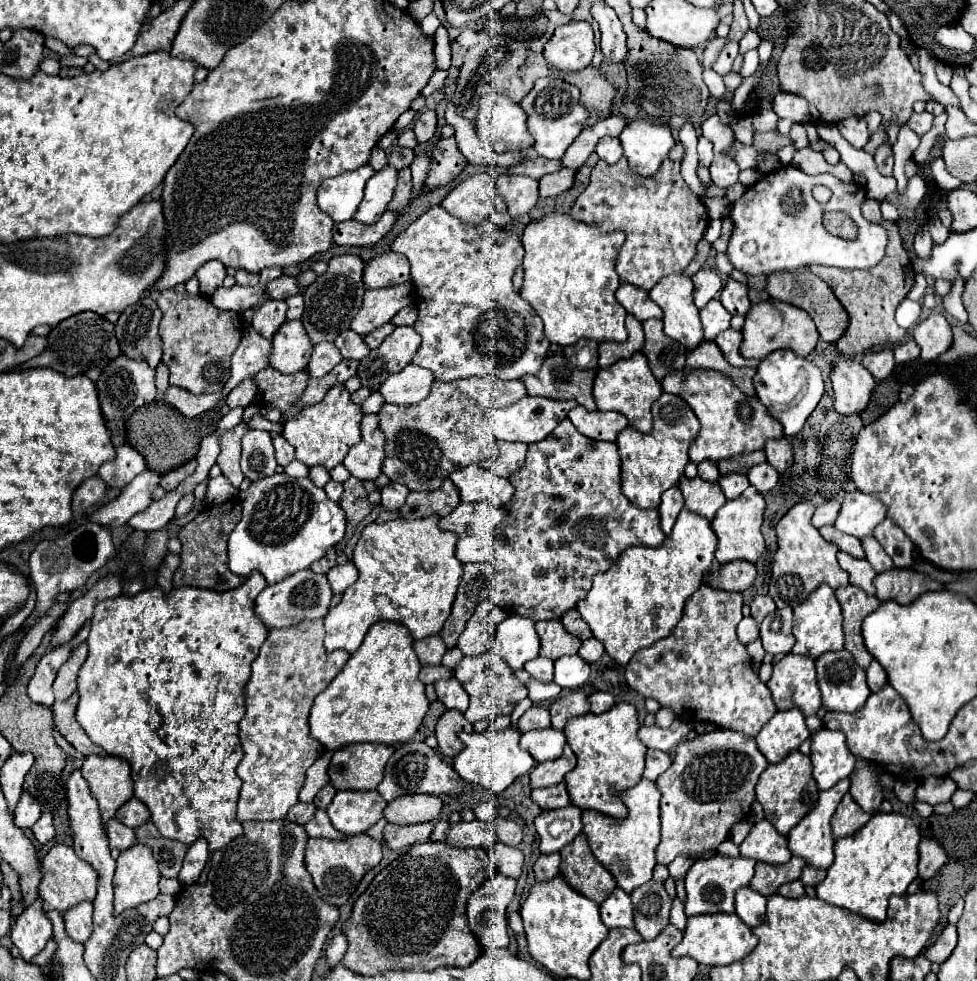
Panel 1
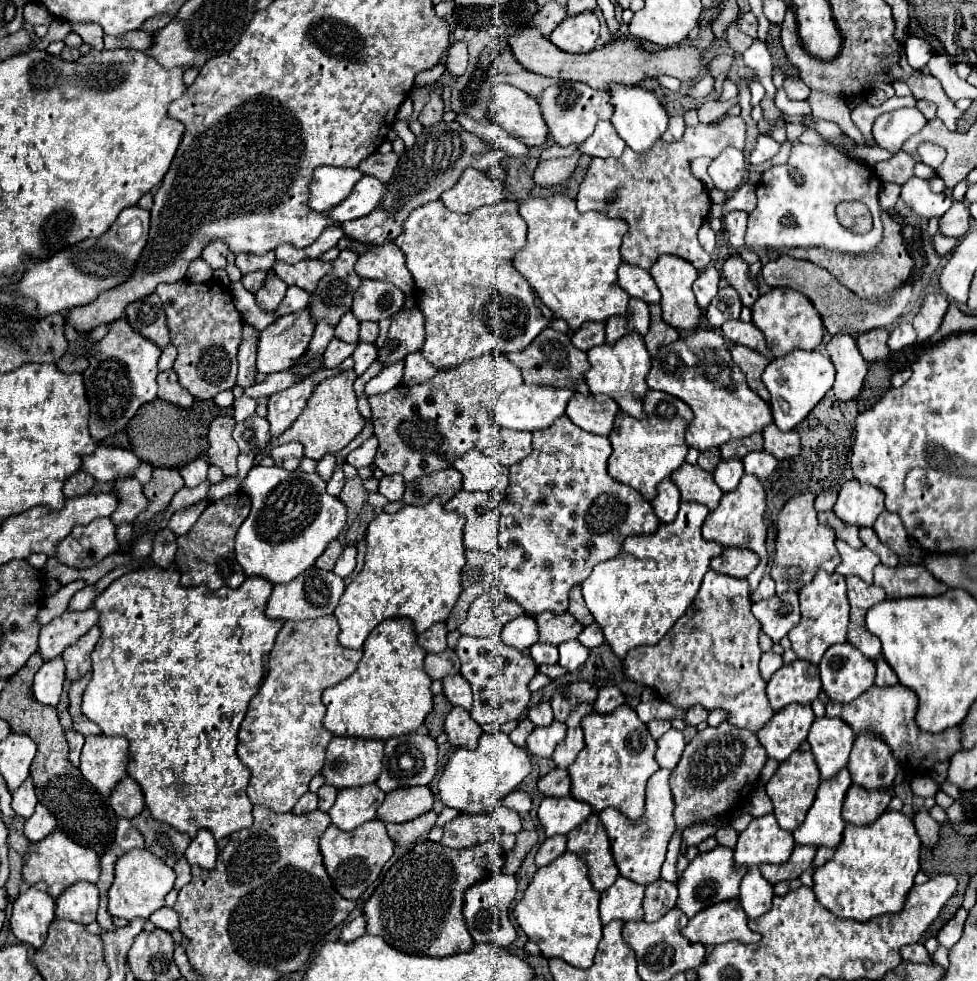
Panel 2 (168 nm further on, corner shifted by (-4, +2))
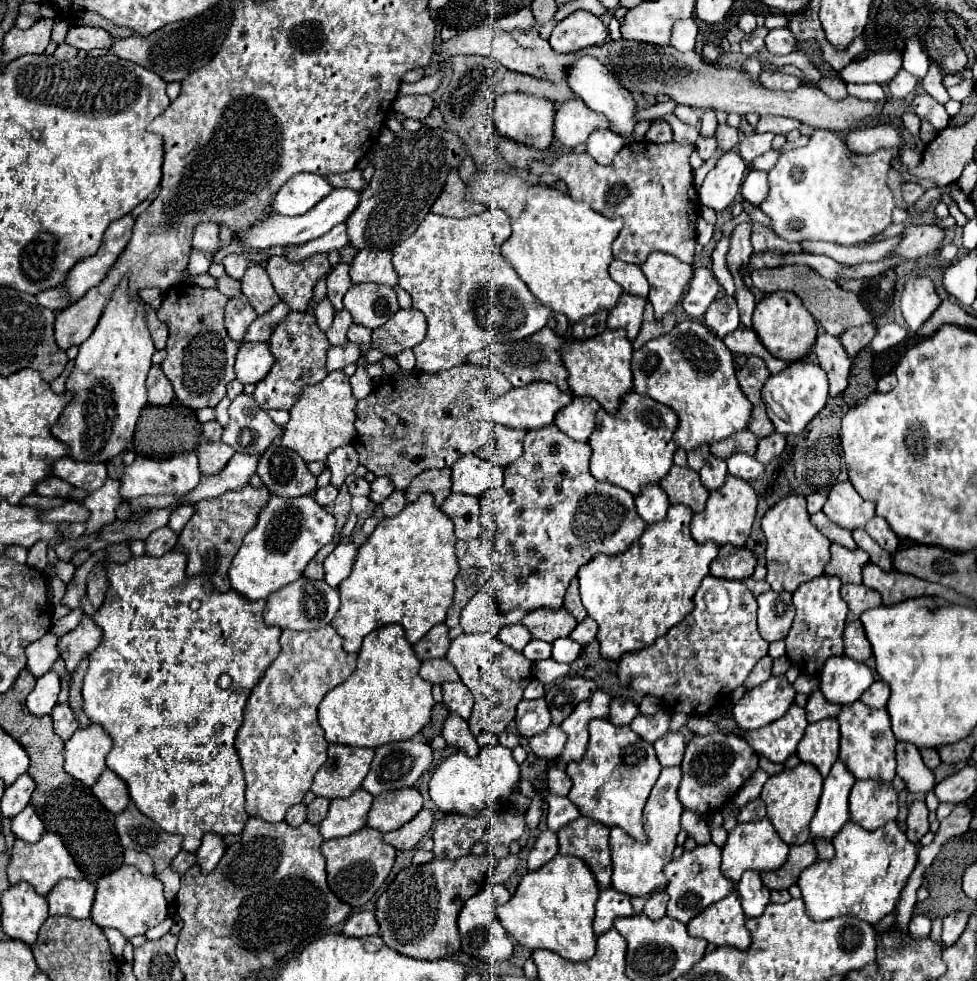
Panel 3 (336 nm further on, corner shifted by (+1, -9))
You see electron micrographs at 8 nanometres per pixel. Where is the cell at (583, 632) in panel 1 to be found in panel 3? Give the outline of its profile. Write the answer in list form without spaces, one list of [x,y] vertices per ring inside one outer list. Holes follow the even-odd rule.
[[[572,580],[566,596],[564,596],[564,608],[580,622],[586,618],[586,612],[584,612],[584,606],[580,602],[580,596],[578,596],[578,580]]]

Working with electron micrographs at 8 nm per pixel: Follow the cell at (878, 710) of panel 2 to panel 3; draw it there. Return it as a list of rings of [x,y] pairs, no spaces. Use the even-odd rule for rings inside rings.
[[[820,690],[810,694],[808,704],[806,704],[806,716],[808,716],[810,722],[820,722],[820,720],[826,720],[826,718],[838,718],[840,710],[842,710],[840,706],[828,704],[828,700],[824,700]]]

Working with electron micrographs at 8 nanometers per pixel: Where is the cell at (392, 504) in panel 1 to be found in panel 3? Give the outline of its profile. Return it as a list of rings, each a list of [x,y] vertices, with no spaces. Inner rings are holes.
[[[376,478],[372,482],[372,490],[370,490],[370,500],[376,504],[382,504],[390,494],[394,492],[394,484],[388,478]]]

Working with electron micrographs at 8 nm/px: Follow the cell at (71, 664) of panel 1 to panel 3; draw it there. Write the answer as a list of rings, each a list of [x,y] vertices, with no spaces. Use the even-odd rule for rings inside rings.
[[[84,616],[82,624],[72,632],[64,634],[58,642],[58,650],[66,664],[66,670],[72,674],[78,668],[80,660],[84,656],[90,656],[90,652],[98,648],[100,640],[102,640],[100,628],[96,628],[96,624],[88,616]]]

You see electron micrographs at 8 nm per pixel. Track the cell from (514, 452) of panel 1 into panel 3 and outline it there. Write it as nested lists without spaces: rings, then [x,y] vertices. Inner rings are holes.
[[[498,424],[492,430],[492,442],[486,448],[482,448],[478,456],[488,458],[500,468],[506,468],[508,464],[518,460],[520,454],[524,452],[524,446],[522,446],[524,436],[526,436],[524,430],[514,430]]]

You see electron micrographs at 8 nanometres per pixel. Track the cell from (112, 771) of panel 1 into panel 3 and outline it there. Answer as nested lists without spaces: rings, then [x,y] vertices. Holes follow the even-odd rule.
[[[90,724],[84,730],[76,730],[68,744],[64,744],[64,770],[82,784],[92,786],[100,778],[100,772],[104,772],[110,750],[112,740],[100,726]]]

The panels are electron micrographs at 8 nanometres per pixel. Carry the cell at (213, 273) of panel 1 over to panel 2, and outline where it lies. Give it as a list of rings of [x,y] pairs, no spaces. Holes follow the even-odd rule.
[[[213,239],[211,243],[205,245],[205,251],[201,253],[201,257],[211,265],[211,269],[219,269],[227,265],[227,245],[221,239]]]

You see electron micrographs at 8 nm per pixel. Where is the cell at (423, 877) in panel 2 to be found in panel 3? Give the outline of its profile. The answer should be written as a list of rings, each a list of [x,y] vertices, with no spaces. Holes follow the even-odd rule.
[[[486,852],[482,856],[468,854],[458,860],[434,858],[432,862],[400,870],[396,880],[392,880],[376,900],[374,914],[384,944],[404,956],[420,960],[442,960],[458,954],[462,950],[456,926],[458,912],[470,896],[480,892],[494,866],[496,858]]]

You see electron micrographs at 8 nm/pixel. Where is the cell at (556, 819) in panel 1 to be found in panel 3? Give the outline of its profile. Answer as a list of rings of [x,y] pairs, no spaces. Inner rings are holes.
[[[548,794],[546,804],[548,804],[546,824],[548,824],[548,830],[552,832],[558,832],[564,824],[570,824],[570,820],[576,820],[580,816],[578,808],[566,796]]]

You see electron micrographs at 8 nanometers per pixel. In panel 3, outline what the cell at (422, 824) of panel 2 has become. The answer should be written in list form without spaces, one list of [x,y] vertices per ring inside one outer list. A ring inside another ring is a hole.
[[[422,808],[420,814],[416,818],[412,818],[408,824],[404,824],[402,828],[398,828],[394,832],[384,834],[384,842],[394,846],[400,852],[412,850],[412,848],[416,848],[424,840],[424,836],[430,832],[432,824],[434,824],[432,812]]]

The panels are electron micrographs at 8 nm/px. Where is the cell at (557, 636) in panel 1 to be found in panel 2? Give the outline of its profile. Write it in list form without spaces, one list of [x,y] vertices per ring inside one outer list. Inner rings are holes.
[[[539,613],[535,617],[539,625],[539,641],[547,641],[551,645],[559,645],[569,639],[577,639],[583,625],[571,613]]]

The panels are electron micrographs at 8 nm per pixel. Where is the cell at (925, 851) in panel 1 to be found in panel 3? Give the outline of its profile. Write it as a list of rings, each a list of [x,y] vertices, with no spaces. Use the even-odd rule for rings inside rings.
[[[916,800],[910,810],[908,810],[908,828],[906,828],[906,836],[908,840],[912,840],[914,844],[922,840],[922,836],[930,830],[930,822],[928,822],[928,808],[924,804],[924,800]]]

